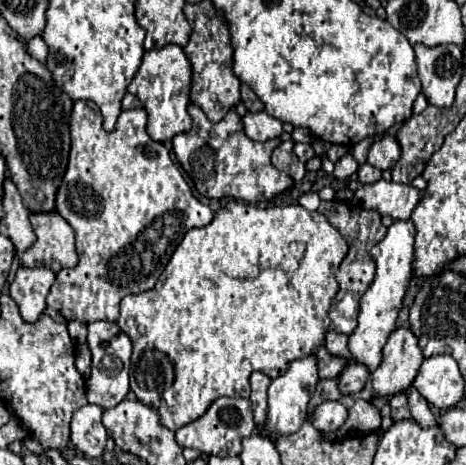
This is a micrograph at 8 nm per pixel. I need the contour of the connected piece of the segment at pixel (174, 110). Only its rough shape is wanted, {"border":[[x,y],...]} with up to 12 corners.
{"border":[[180,45],[144,53],[128,91],[146,133],[190,131],[192,67]]}

